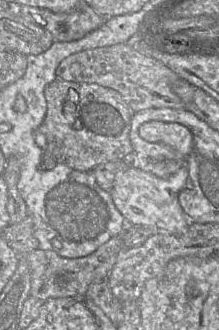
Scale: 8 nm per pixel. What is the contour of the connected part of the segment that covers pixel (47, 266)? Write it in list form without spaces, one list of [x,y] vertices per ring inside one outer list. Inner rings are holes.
[[[123,233],[112,237],[92,254],[80,258],[64,258],[51,250],[35,249],[26,255],[31,269],[30,296],[41,301],[51,298],[75,297],[86,295],[92,283],[109,279],[109,274],[124,248]]]

